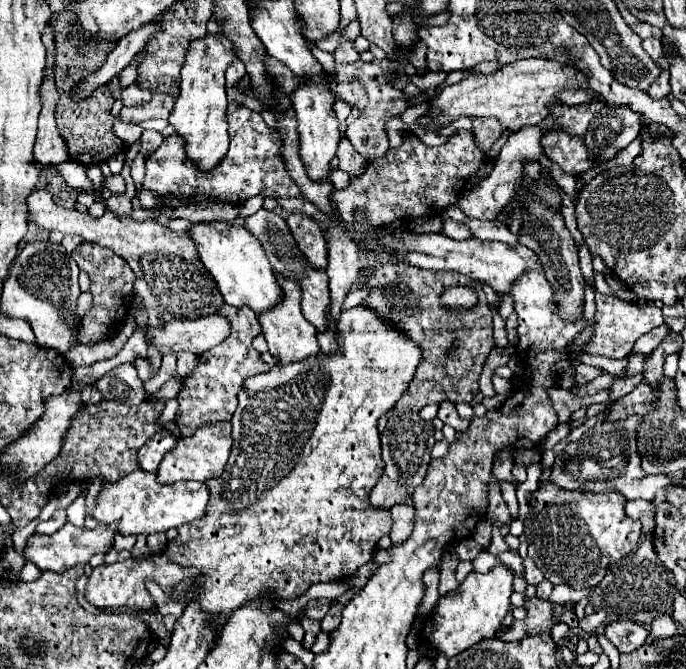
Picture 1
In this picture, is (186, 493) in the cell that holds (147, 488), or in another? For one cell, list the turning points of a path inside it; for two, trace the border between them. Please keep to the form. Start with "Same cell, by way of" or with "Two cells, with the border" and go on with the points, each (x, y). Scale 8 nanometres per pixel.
Same cell, by way of (171, 509)

